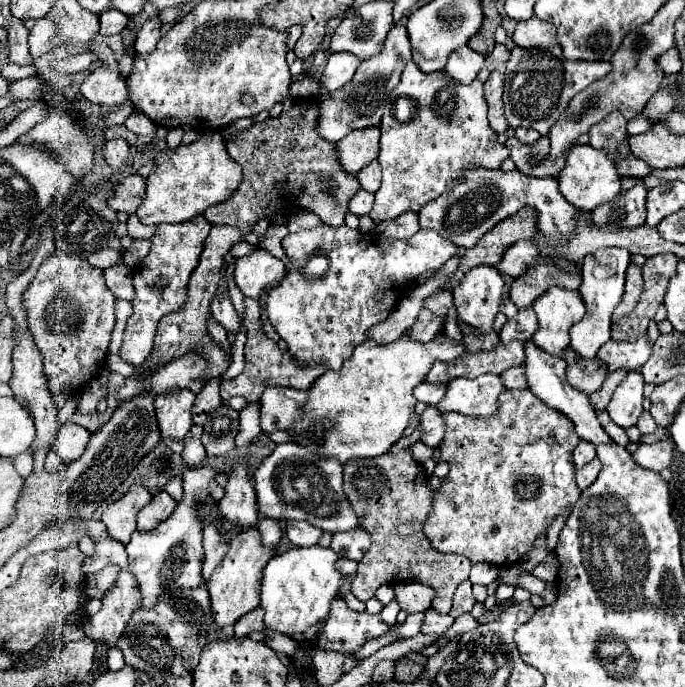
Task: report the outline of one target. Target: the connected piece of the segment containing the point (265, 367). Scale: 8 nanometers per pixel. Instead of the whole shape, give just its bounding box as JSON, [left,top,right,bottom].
[221,299,327,403]

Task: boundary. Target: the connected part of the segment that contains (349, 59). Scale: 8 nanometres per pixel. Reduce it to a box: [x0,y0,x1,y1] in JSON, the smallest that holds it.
[321,53,361,91]

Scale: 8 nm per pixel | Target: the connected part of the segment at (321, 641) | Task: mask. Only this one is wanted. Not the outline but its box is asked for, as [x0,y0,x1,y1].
[317,599,389,653]

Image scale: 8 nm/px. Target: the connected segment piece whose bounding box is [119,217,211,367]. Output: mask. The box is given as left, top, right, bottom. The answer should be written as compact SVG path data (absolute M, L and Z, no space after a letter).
M193 217L183 225L159 225L157 235L151 239L151 253L141 261L141 265L133 271L135 299L133 299L133 315L127 321L127 329L123 335L123 347L119 357L133 367L139 367L153 349L155 327L159 319L171 311L183 307L187 299L187 283L197 267L197 261L203 251L203 243L211 231L211 225L205 217Z

